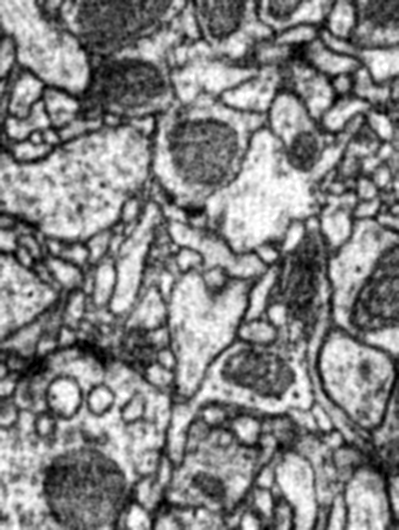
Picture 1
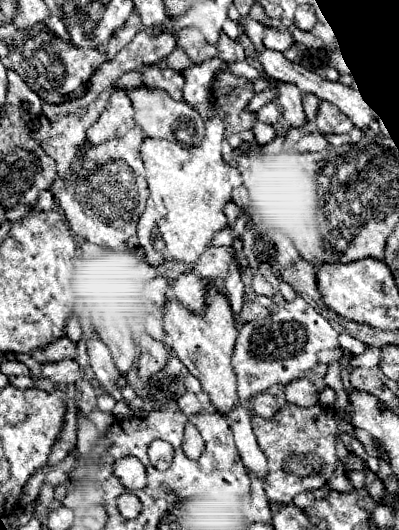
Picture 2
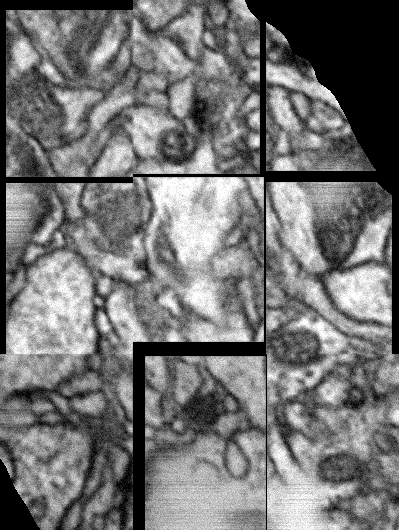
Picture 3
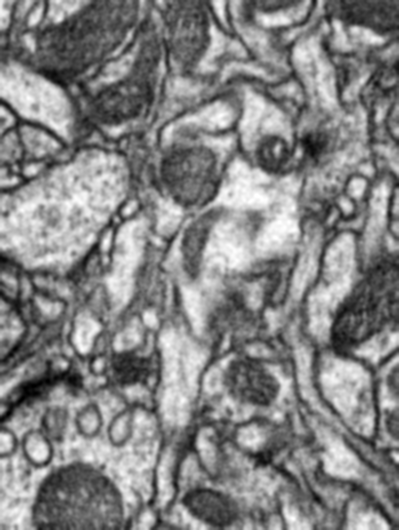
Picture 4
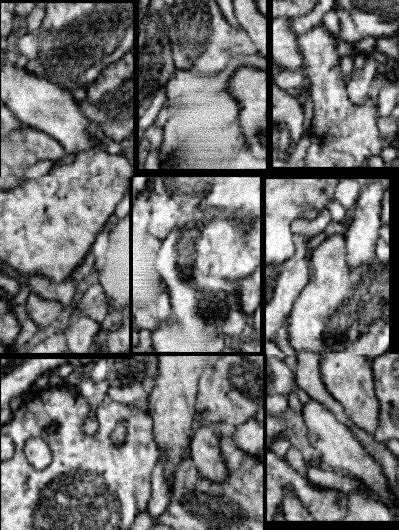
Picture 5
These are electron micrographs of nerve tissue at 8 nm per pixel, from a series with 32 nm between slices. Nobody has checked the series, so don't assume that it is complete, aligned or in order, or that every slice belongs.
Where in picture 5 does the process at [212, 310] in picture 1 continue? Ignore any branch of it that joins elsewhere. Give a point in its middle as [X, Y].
[171, 403]

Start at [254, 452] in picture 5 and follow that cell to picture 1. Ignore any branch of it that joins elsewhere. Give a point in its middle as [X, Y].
[247, 428]

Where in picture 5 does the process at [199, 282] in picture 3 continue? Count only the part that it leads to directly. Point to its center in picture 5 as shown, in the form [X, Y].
[249, 218]

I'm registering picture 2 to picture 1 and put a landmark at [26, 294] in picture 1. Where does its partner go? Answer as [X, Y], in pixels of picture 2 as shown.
[40, 409]

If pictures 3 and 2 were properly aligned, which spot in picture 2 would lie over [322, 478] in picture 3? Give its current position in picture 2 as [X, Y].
[285, 473]

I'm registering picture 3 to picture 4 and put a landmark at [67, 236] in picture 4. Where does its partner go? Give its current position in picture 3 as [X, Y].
[70, 345]

